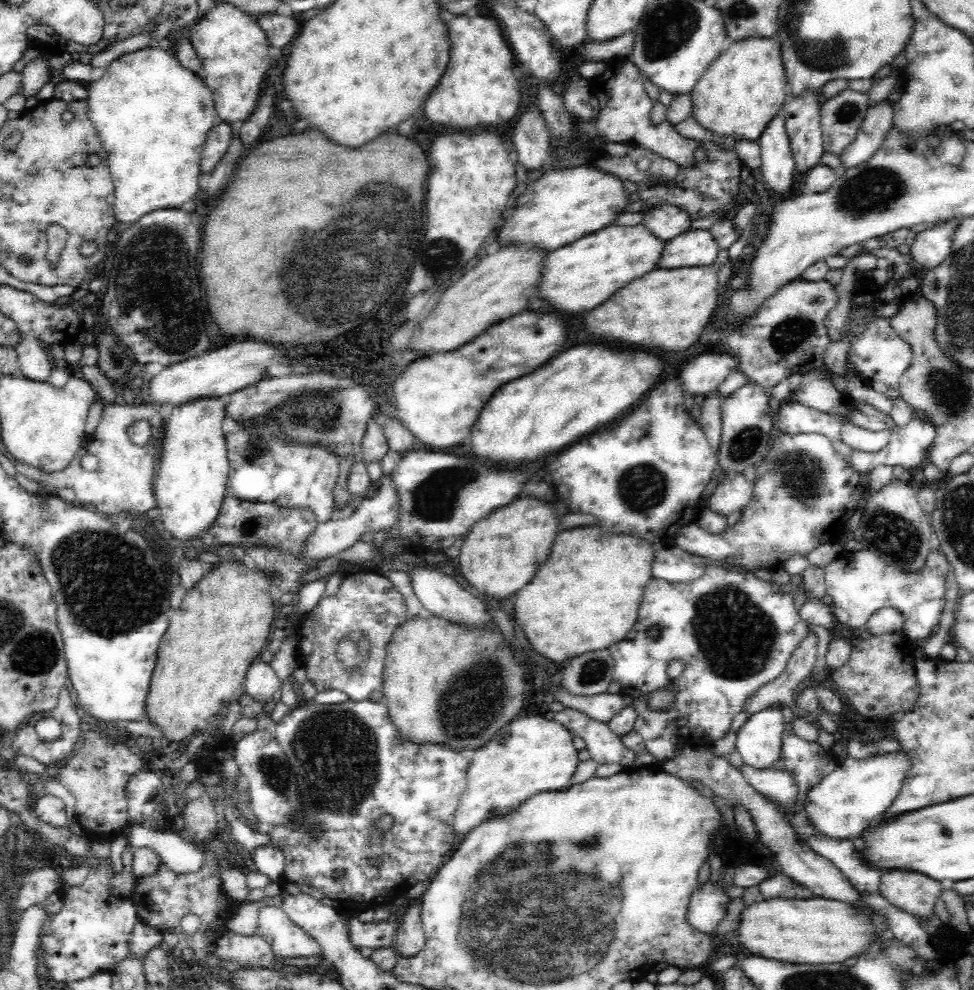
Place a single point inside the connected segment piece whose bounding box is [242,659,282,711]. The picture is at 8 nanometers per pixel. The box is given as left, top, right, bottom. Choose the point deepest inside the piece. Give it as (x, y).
(261, 683)

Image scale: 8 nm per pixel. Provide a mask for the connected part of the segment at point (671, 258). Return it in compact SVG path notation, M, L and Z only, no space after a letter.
M690 229L665 243L657 260L657 268L682 269L691 266L714 265L721 248L710 229Z

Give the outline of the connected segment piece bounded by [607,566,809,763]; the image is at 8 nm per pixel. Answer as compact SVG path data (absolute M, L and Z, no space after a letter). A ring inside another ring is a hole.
M716 566L705 570L705 574L692 583L670 583L663 579L656 578L653 578L653 580L648 582L644 596L642 597L642 604L640 604L640 612L638 612L638 622L636 622L636 626L634 626L620 642L611 644L607 649L614 659L613 679L622 685L623 693L626 695L629 694L633 700L632 710L636 716L636 718L633 719L633 729L641 734L645 749L650 756L654 757L654 760L657 760L658 763L665 763L666 761L672 760L676 755L676 750L678 750L678 744L681 744L681 747L683 745L700 745L701 747L707 748L712 747L718 740L722 740L722 738L731 731L732 720L734 720L734 717L736 717L737 714L744 711L744 706L748 704L748 700L752 699L752 696L755 696L759 689L762 689L769 683L775 682L778 676L786 670L790 656L792 656L792 653L798 648L800 641L807 636L809 631L806 630L804 620L798 618L798 614L796 614L794 596L788 596L788 594L784 593L785 592L779 590L778 586L774 584L773 586L770 586L770 584L758 582L750 572L748 572L748 574L742 574L742 572L732 572L732 570L716 568ZM650 624L656 624L661 627L662 638L660 638L658 642L652 642L646 638L646 628L648 628ZM674 661L680 661L683 666L683 669L675 678L675 681L671 680L668 676L668 665L670 662ZM664 686L675 686L675 690L677 690L678 694L676 706L672 708L672 711L668 712L650 712L645 703L645 695L648 694L648 692L654 692L654 690L658 690L658 688Z

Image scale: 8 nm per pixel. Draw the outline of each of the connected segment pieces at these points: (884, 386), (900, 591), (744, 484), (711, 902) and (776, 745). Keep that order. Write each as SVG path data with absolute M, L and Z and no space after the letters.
M878 318L874 322L870 322L868 330L862 334L862 338L852 345L848 351L848 357L856 365L857 374L867 387L886 394L892 402L901 398L899 378L910 366L913 351L906 340L897 336L887 319Z
M868 550L844 552L824 568L827 595L834 598L833 615L838 623L854 629L866 629L869 619L878 610L891 607L906 618L904 635L912 644L928 638L938 630L946 606L950 566L938 550L928 554L928 564L925 566L924 570L920 568L915 573L905 573L904 569L886 565Z
M734 474L732 480L721 476L704 507L710 512L727 519L734 512L742 515L746 505L750 502L751 496L751 480L748 482L745 479L745 474Z
M710 884L695 890L688 908L688 924L701 933L712 933L716 924L724 918L728 906L728 898L720 892L720 888L712 888Z
M778 709L752 713L737 731L736 750L750 768L766 770L781 756L784 719Z

